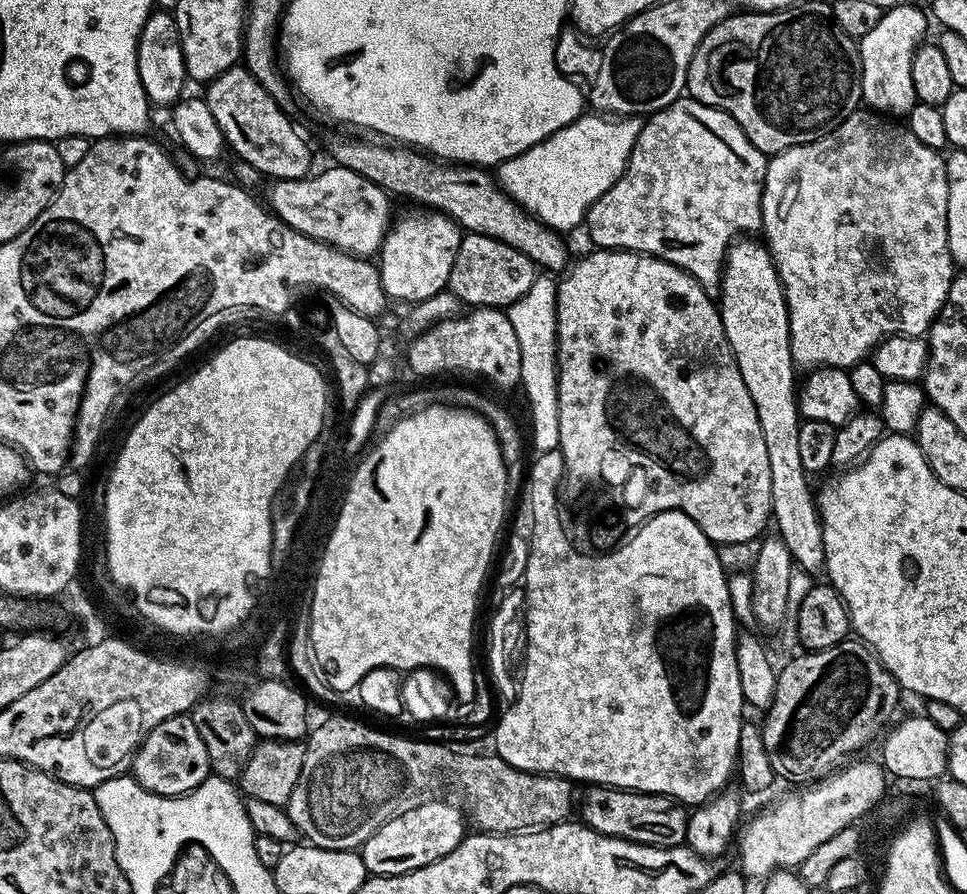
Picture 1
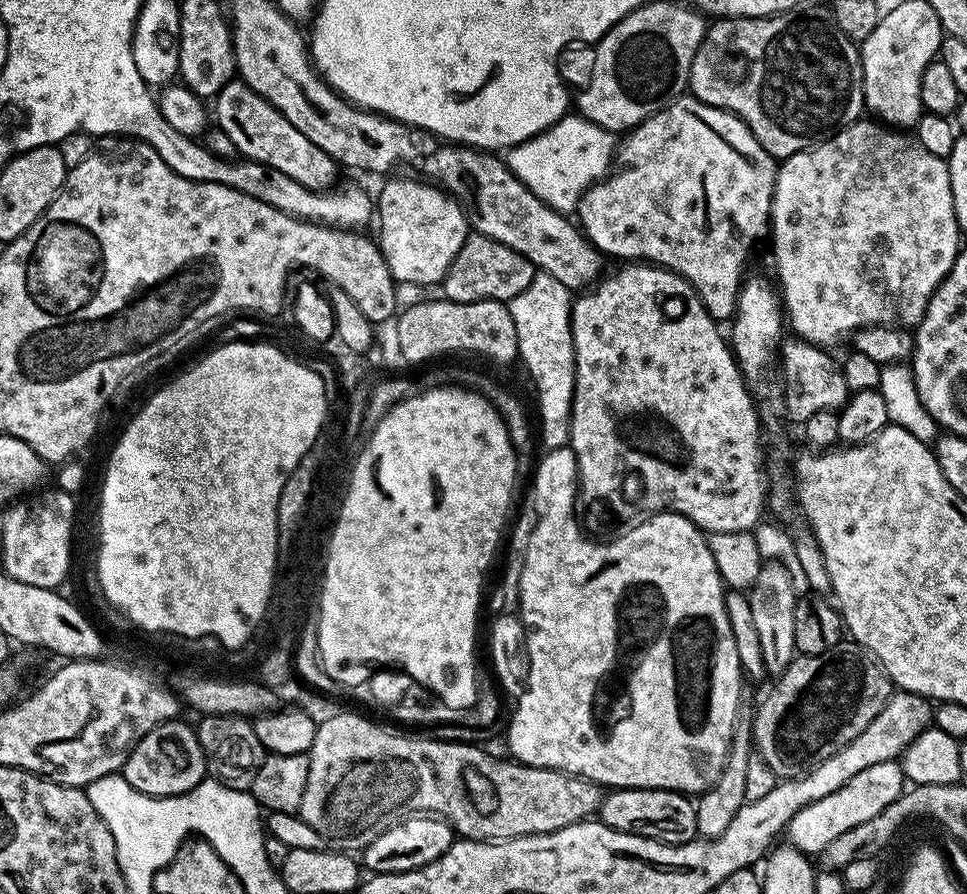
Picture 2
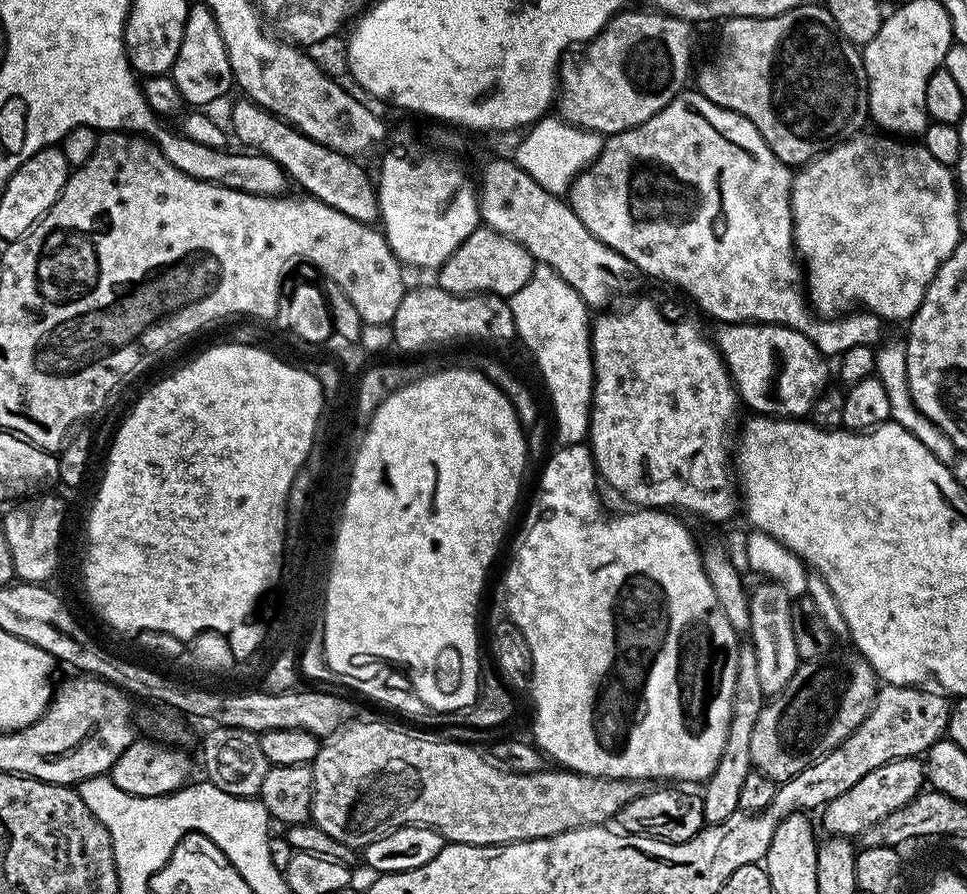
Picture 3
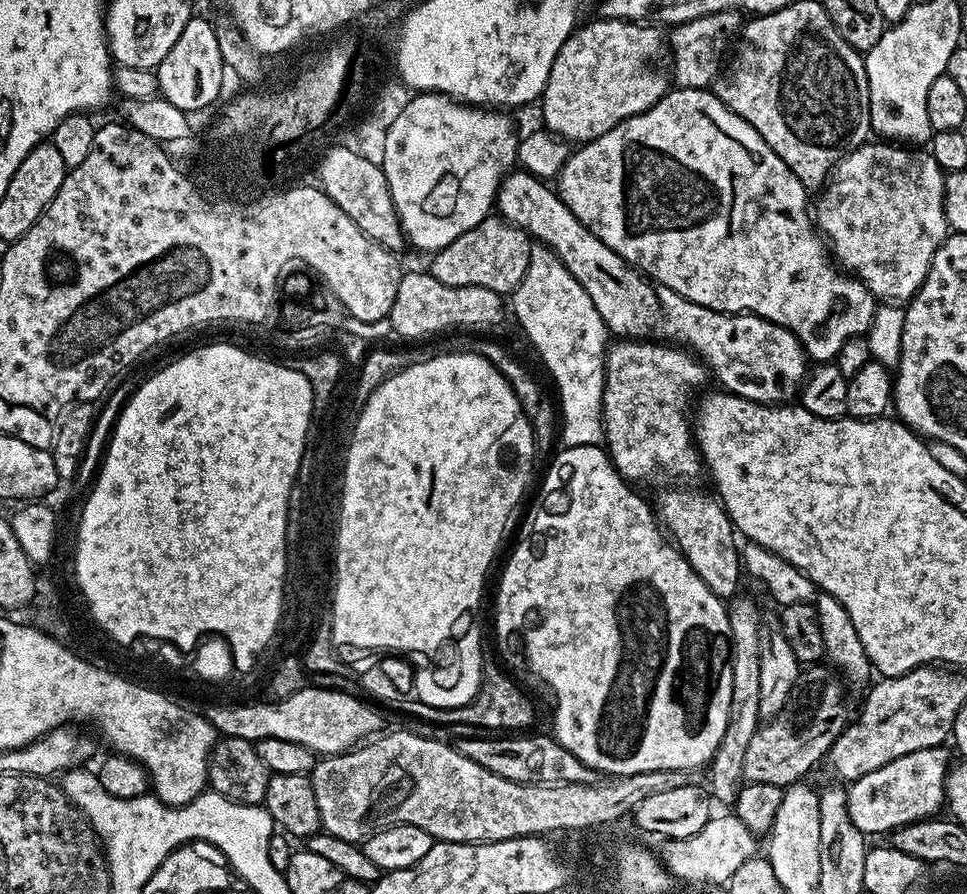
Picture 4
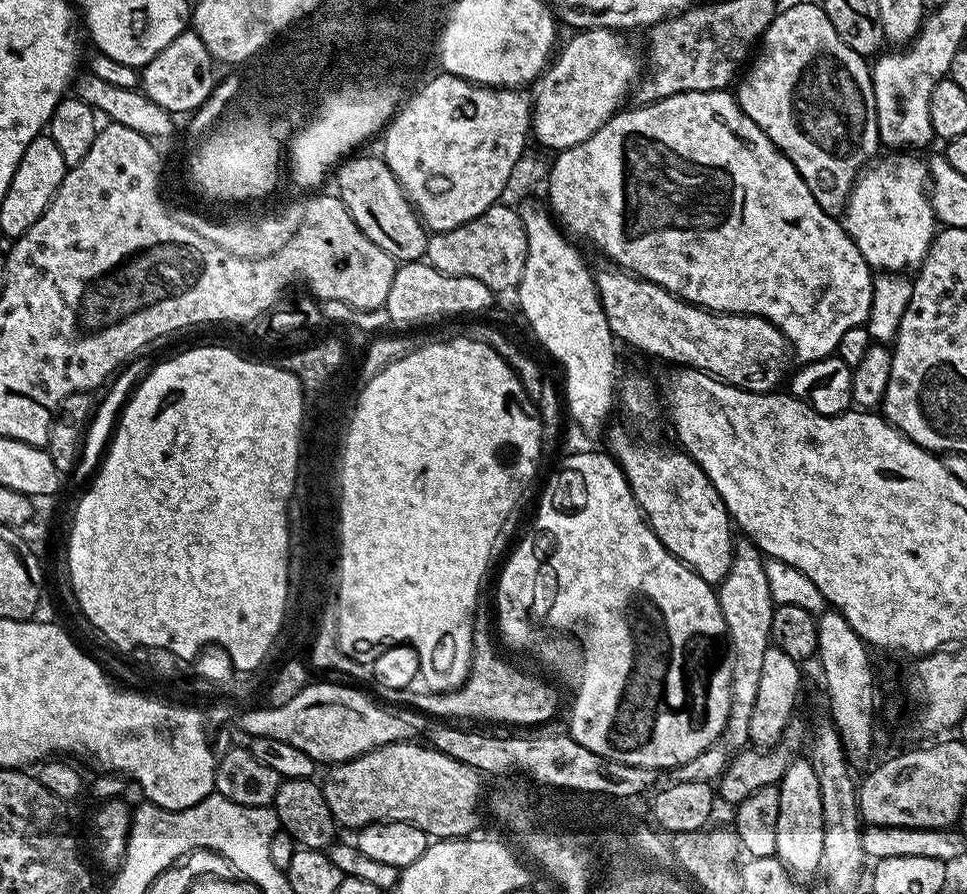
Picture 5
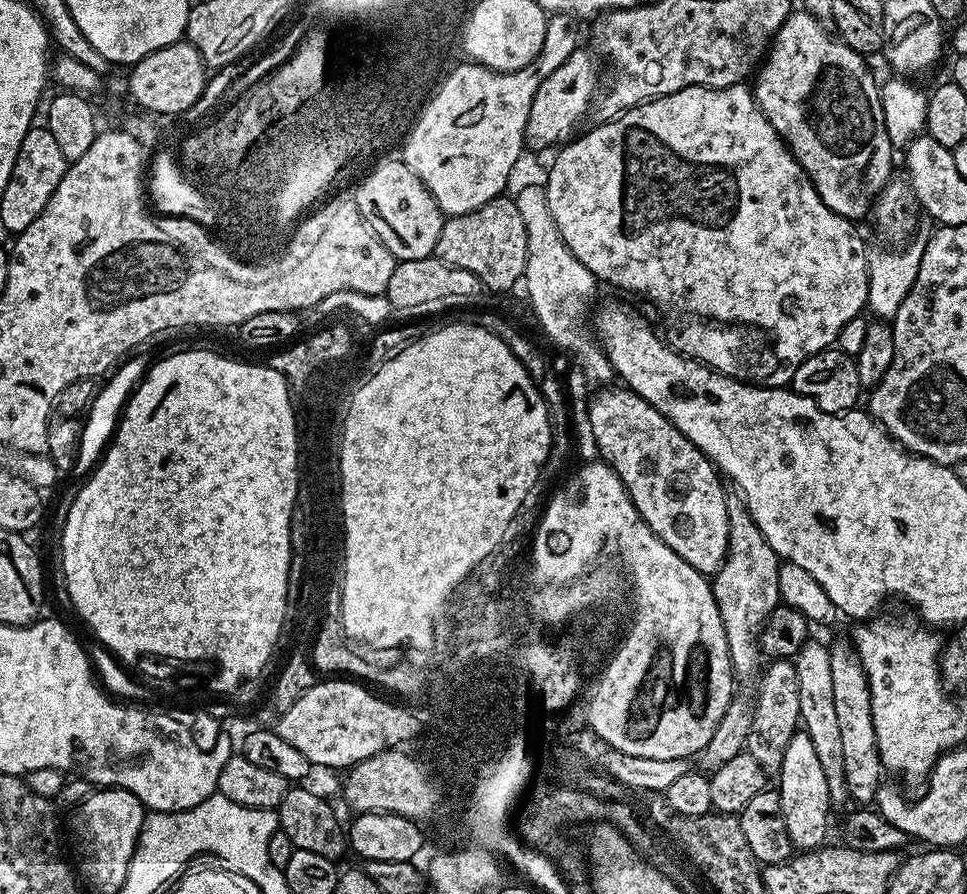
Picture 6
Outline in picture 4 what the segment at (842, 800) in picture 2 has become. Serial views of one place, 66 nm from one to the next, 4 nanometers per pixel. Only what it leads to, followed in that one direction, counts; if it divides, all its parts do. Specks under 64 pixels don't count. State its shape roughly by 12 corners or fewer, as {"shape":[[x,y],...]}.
{"shape":[[943,747],[851,781],[850,822],[891,833],[945,803]]}

